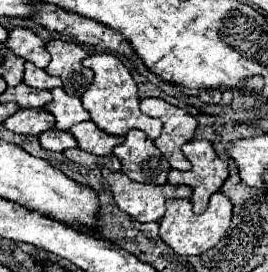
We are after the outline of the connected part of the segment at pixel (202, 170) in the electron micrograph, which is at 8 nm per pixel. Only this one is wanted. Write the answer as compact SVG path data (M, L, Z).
M191 140L183 146L183 154L187 156L187 160L191 160L193 168L189 172L181 172L181 170L171 170L169 172L169 184L187 184L193 188L193 196L191 196L191 202L193 202L193 212L195 214L201 214L205 208L207 208L207 202L211 198L211 194L215 194L223 182L227 180L227 162L221 160L215 152L215 148L207 142L207 140Z

